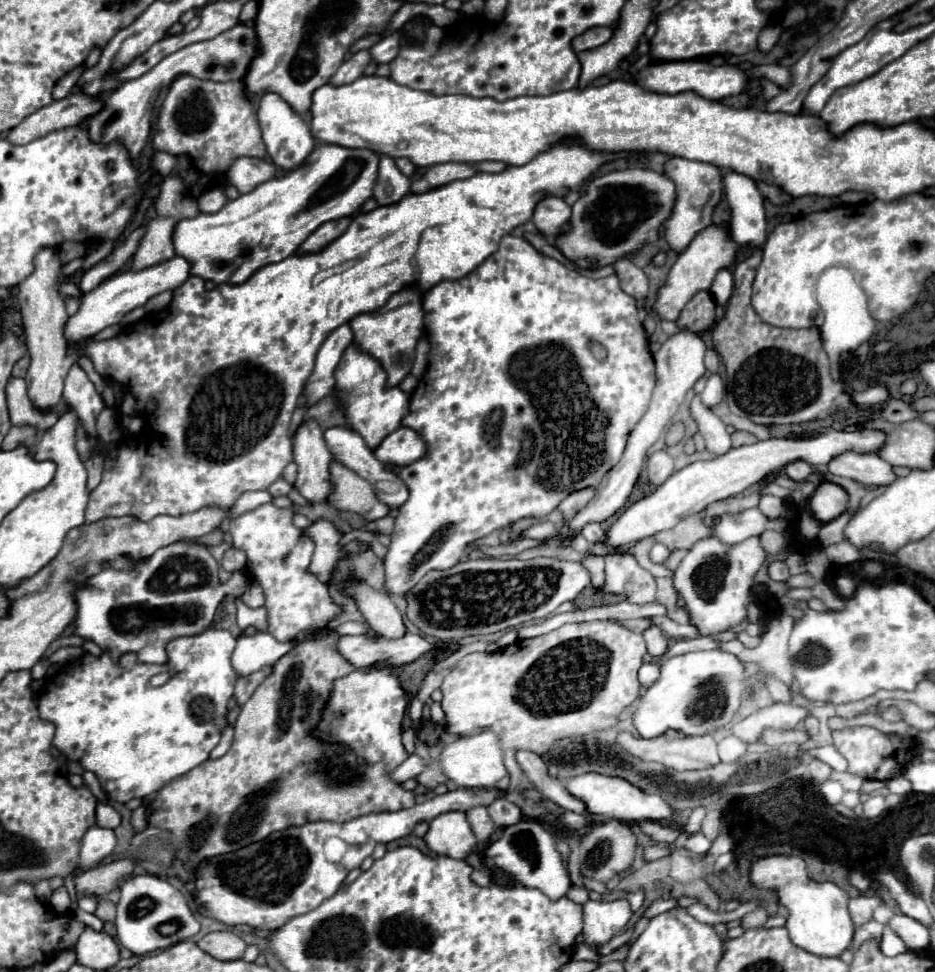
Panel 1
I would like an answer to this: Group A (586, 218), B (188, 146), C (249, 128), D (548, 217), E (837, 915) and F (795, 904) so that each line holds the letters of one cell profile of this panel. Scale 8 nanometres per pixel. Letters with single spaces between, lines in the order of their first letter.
A
B C
D
E F

